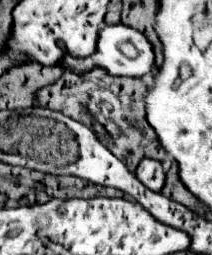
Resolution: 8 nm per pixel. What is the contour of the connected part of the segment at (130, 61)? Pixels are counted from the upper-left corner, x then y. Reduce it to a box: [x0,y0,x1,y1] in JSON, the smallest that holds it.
[57,24,155,78]

